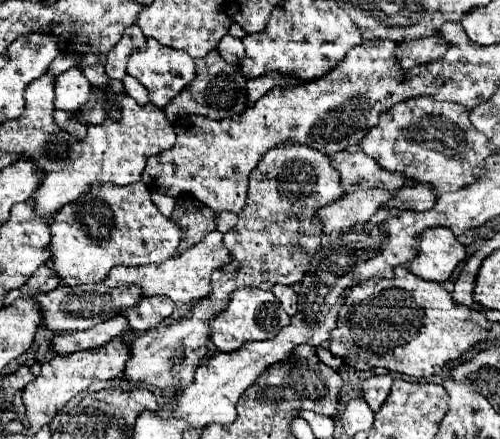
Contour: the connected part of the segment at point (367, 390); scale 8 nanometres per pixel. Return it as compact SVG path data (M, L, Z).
M374 375L374 377L370 377L370 379L366 379L362 383L362 397L364 397L364 401L370 405L370 409L374 413L386 401L386 397L390 393L390 385L392 385L390 375Z

